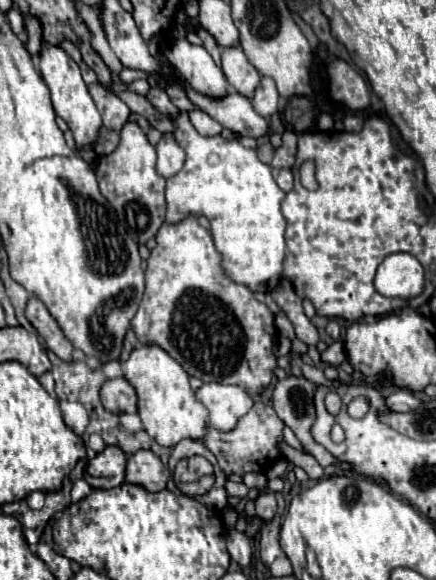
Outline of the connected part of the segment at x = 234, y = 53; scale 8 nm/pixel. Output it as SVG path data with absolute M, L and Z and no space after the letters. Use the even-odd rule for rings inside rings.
M228 47L222 53L222 71L228 79L228 83L244 97L252 99L258 83L260 73L254 69L254 65L246 59L244 51L240 47Z

